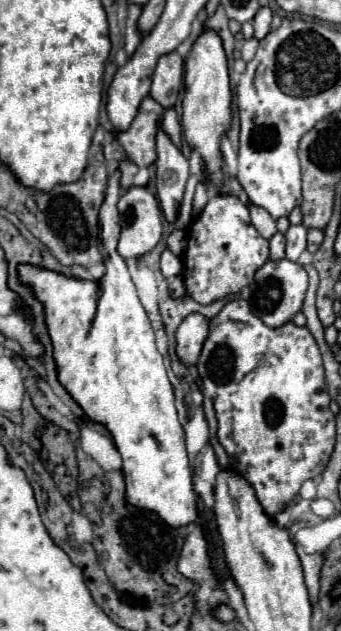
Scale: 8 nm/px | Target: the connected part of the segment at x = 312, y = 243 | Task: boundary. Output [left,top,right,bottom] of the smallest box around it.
[307,230,323,254]

